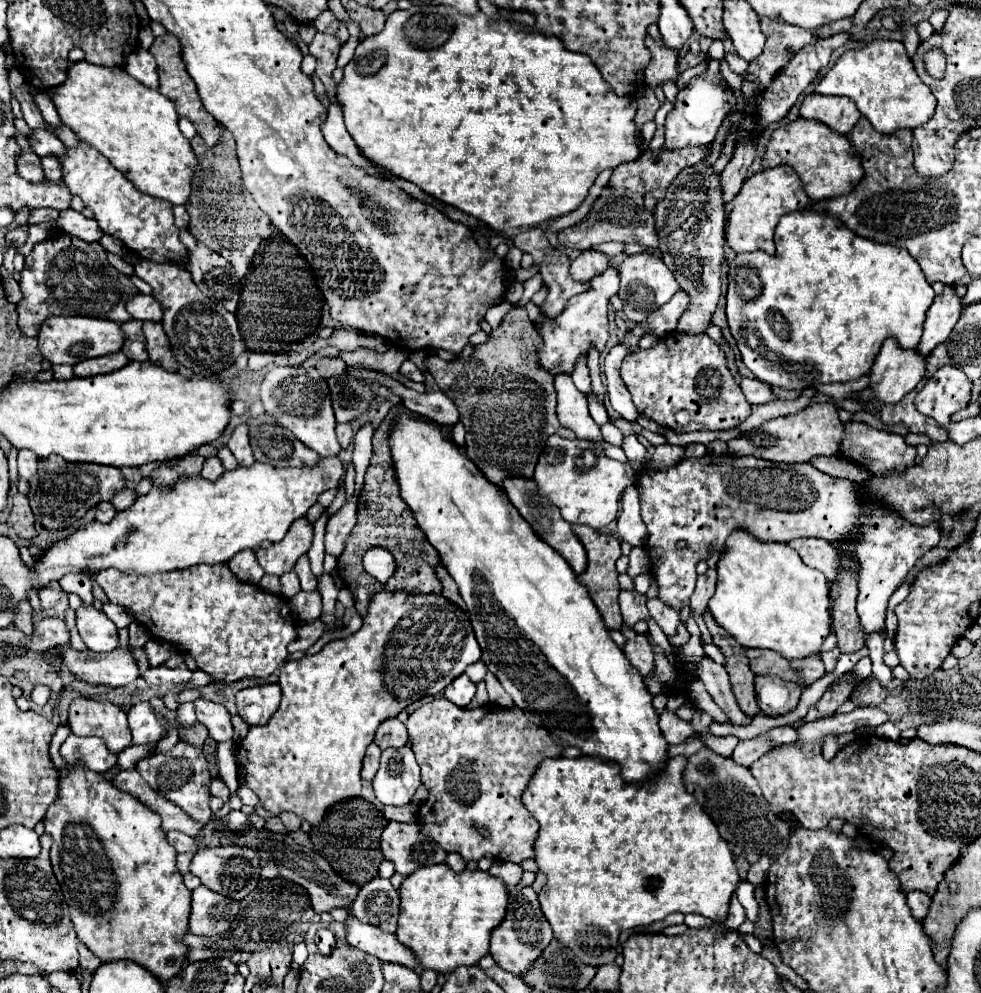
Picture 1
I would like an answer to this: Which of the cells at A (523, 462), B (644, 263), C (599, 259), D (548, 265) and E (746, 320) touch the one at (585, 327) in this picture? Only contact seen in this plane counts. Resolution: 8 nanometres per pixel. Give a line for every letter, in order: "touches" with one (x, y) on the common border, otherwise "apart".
A: touches (539, 348)
B: touches (619, 280)
C: touches (598, 274)
D: touches (570, 299)
E: apart

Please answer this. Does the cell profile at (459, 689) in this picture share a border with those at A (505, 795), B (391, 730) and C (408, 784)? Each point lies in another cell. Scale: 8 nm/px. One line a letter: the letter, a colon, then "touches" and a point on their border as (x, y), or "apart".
A: touches (454, 703)
B: apart
C: apart

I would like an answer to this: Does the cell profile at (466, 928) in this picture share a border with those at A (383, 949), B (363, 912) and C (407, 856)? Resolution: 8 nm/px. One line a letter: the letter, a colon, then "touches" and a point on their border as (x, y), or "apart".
A: touches (408, 948)
B: touches (398, 911)
C: touches (423, 866)

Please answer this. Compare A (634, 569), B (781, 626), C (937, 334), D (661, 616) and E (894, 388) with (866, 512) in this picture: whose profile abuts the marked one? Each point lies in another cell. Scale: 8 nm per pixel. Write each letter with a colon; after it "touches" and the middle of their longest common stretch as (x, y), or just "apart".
A: touches (647, 557)
B: touches (752, 536)
C: apart
D: touches (668, 605)
E: apart

